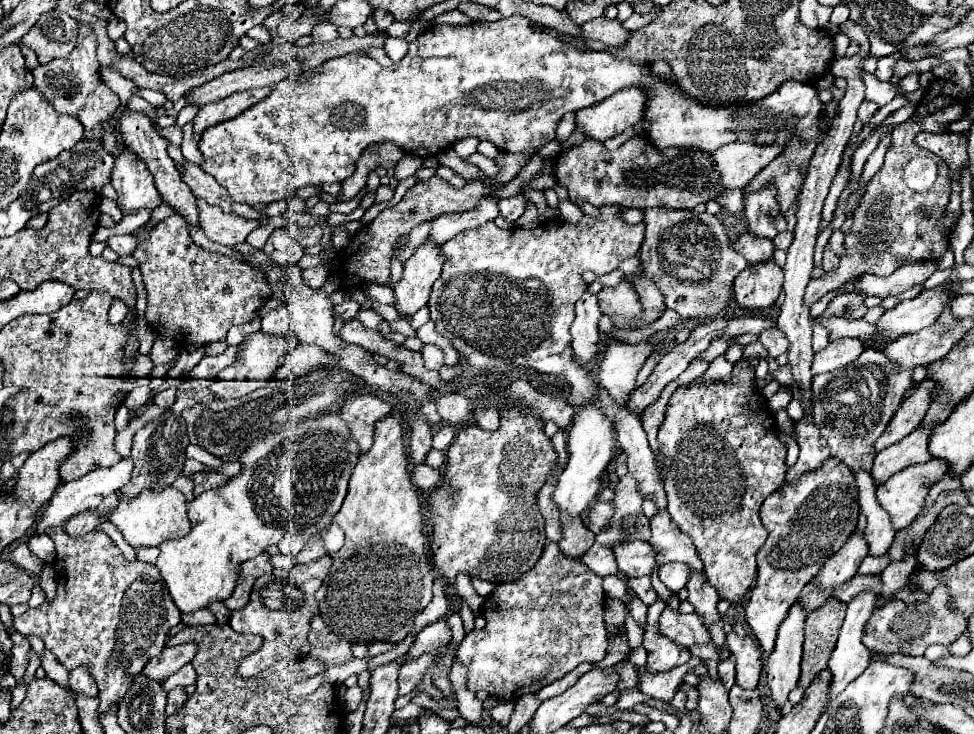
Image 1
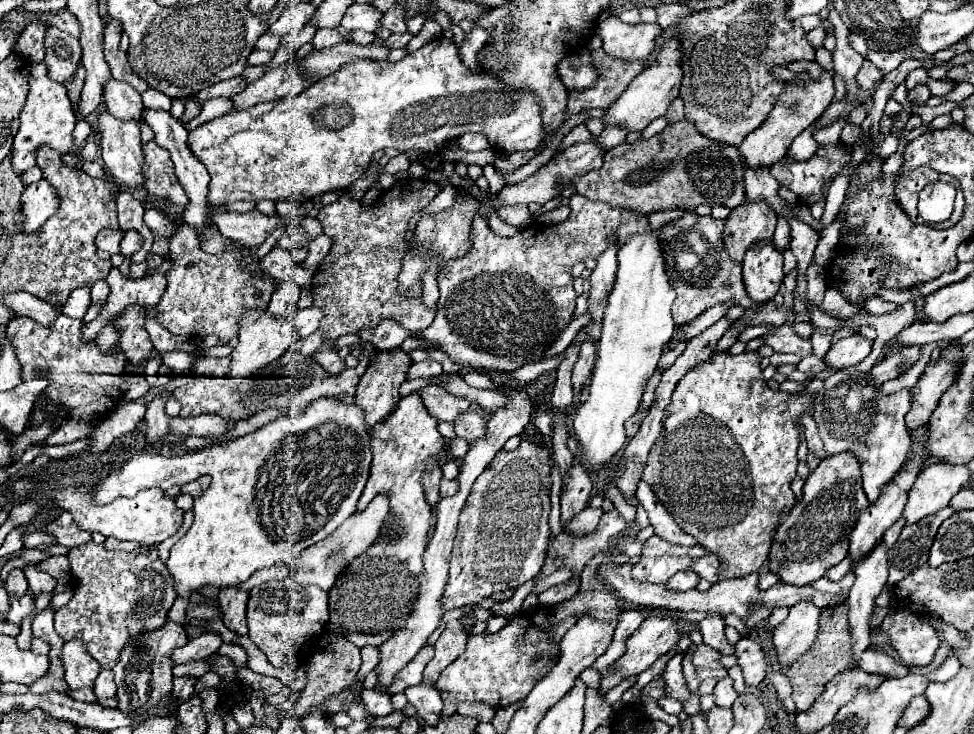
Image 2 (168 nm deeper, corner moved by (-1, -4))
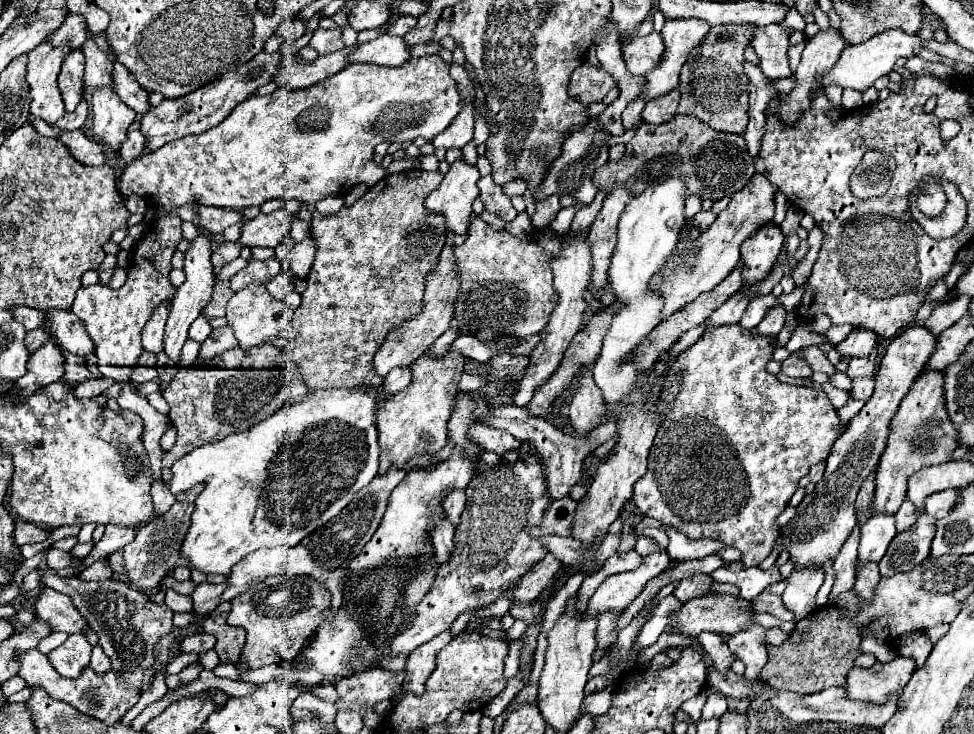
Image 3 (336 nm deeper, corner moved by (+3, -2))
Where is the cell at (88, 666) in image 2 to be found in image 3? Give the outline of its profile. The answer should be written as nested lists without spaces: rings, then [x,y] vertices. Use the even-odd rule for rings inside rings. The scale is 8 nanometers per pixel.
[[[83,634],[69,636],[59,648],[47,654],[53,668],[65,678],[77,678],[85,666],[89,666],[93,646]]]

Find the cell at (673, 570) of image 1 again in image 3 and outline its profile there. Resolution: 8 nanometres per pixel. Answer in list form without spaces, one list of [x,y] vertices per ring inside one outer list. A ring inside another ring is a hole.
[[[695,574],[691,578],[685,578],[681,580],[681,584],[677,586],[677,590],[673,592],[673,596],[679,600],[679,602],[689,602],[693,598],[699,598],[699,596],[705,596],[709,594],[711,590],[711,578],[705,576],[705,574]]]

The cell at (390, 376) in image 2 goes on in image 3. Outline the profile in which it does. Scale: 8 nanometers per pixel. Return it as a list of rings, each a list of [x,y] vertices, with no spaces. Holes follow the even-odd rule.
[[[453,232],[447,234],[447,242],[443,246],[443,252],[439,256],[439,264],[437,268],[427,276],[427,288],[425,288],[425,308],[419,316],[415,316],[413,320],[405,322],[399,330],[393,330],[385,344],[379,348],[379,352],[375,354],[373,360],[373,368],[379,376],[387,376],[389,370],[397,368],[397,366],[411,366],[423,352],[427,352],[427,348],[451,326],[453,320],[453,298],[457,298],[457,290],[461,290],[457,286],[457,260],[453,256],[455,250],[455,242],[453,242]]]

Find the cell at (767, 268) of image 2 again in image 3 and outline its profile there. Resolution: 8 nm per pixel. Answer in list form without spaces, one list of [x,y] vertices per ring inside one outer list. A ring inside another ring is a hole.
[[[775,222],[761,226],[753,236],[749,236],[741,246],[741,262],[743,262],[743,278],[745,282],[761,282],[769,276],[777,256],[783,248],[783,232]]]

